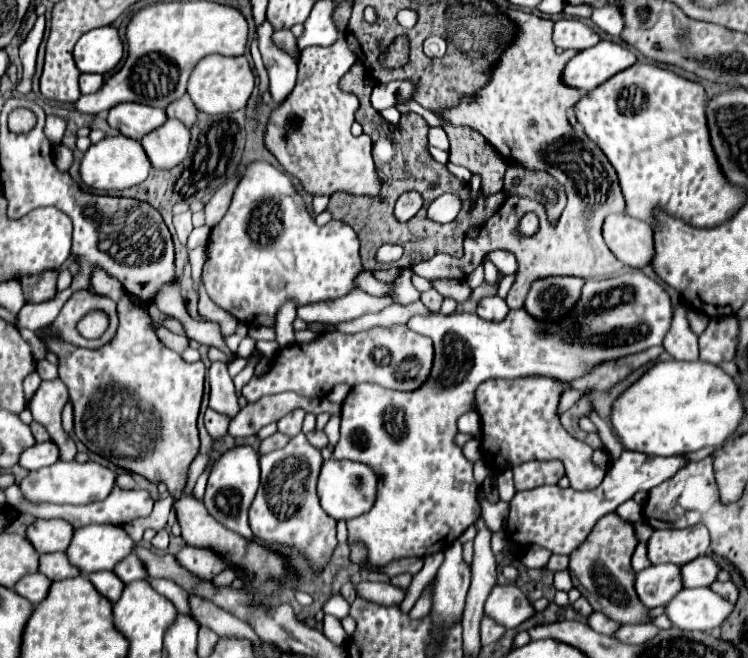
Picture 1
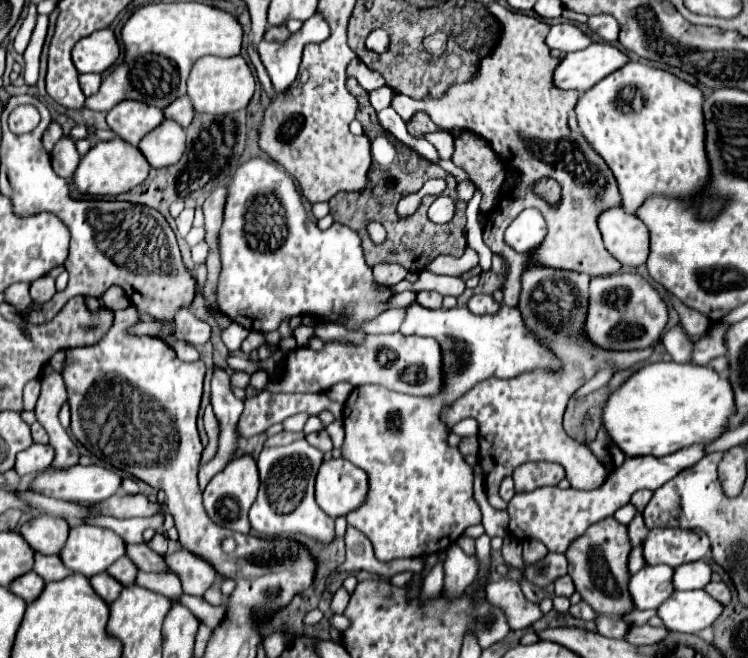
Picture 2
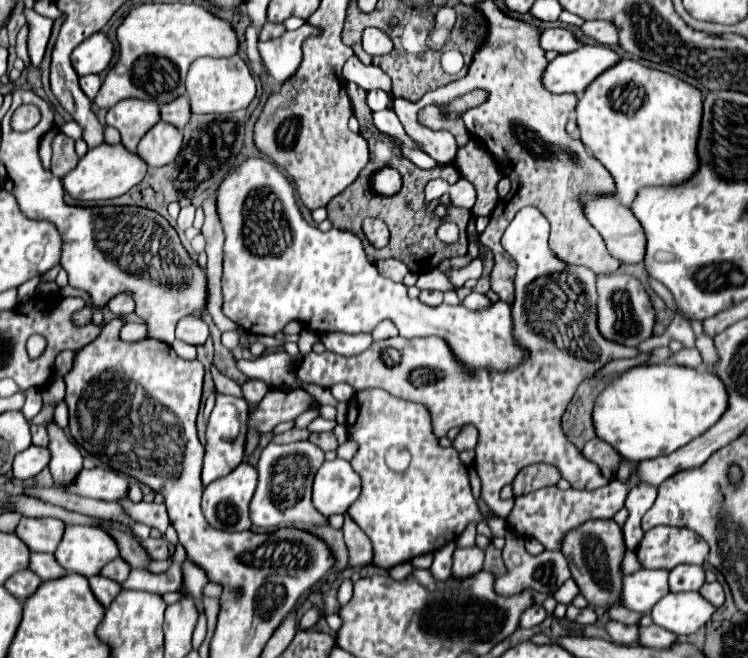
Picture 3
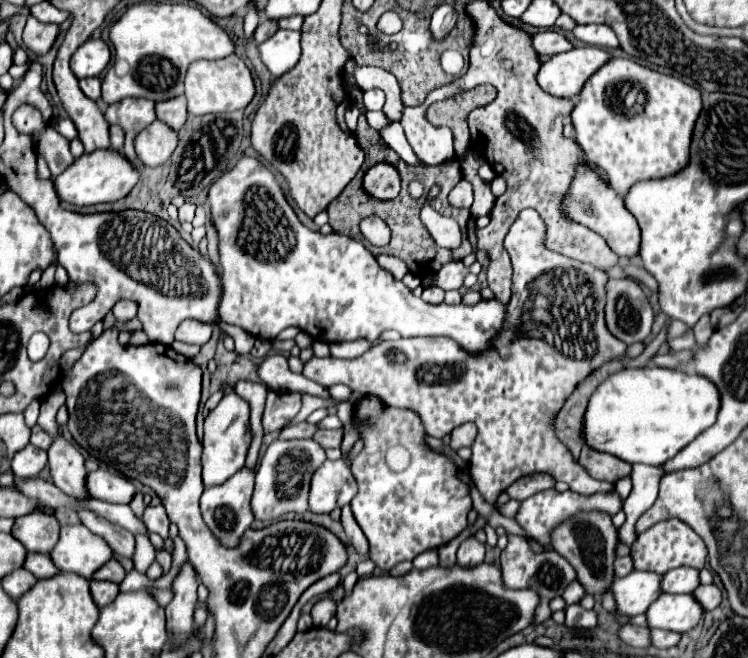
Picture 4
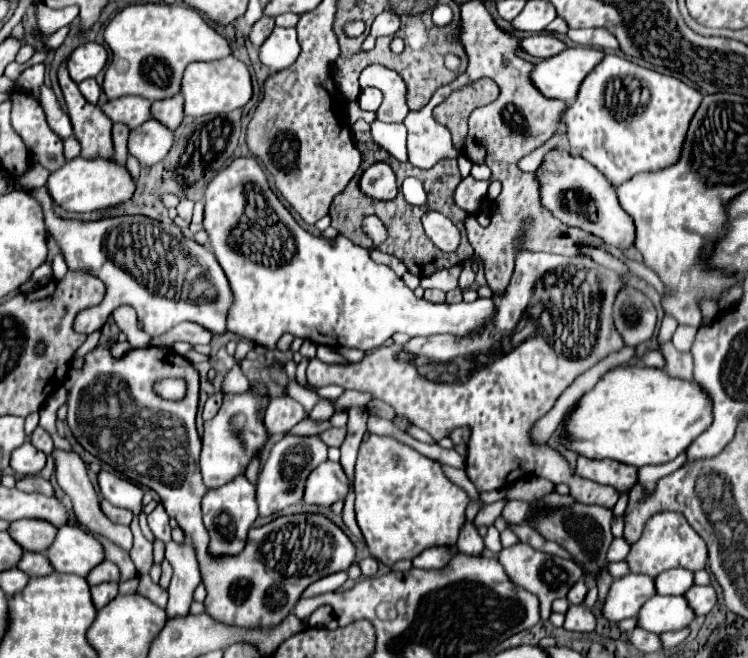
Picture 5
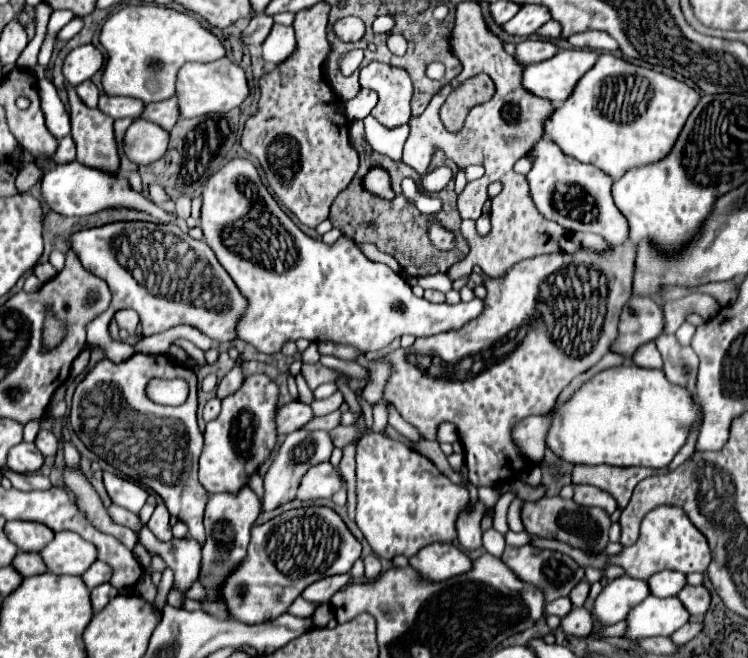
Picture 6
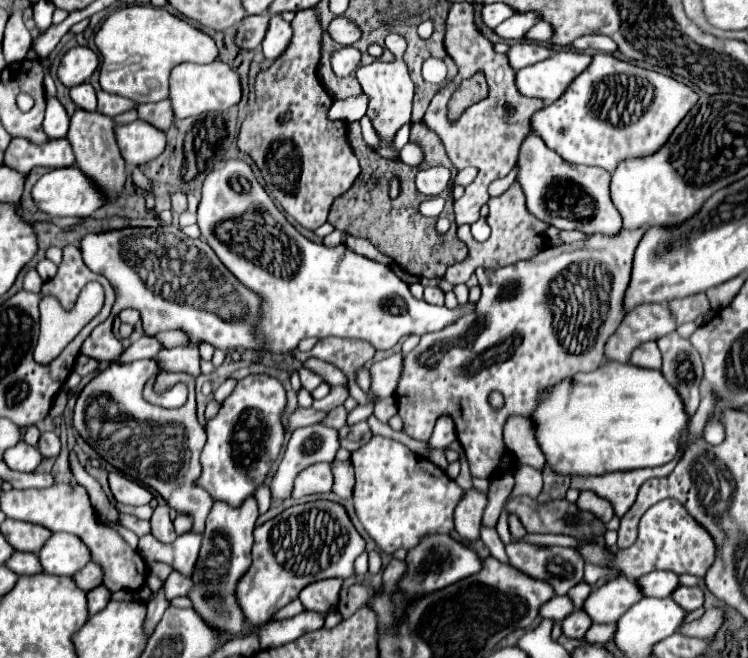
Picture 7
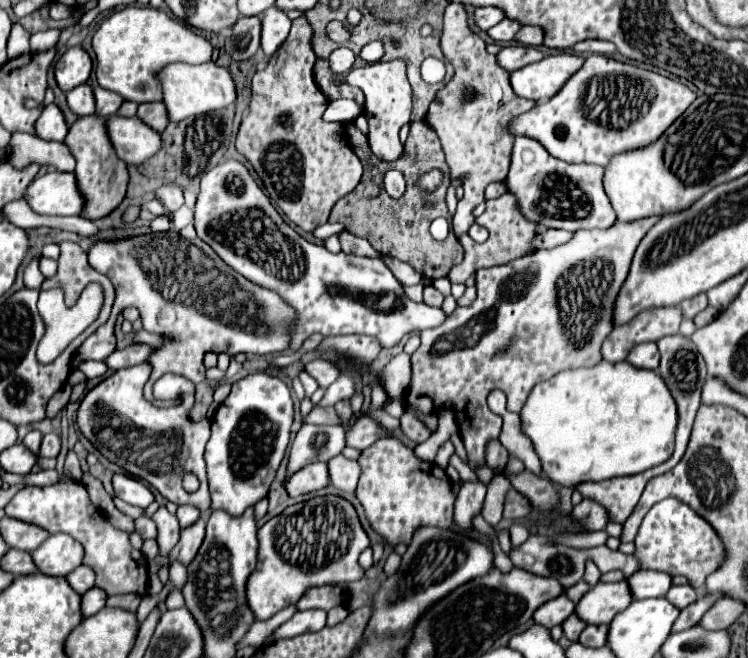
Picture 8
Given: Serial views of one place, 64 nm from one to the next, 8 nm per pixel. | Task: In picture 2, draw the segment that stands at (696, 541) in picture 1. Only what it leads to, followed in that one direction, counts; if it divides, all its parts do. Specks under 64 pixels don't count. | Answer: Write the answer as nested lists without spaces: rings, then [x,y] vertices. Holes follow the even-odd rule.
[[[652,528],[644,540],[644,558],[650,566],[680,566],[704,558],[710,552],[710,540],[702,530]]]

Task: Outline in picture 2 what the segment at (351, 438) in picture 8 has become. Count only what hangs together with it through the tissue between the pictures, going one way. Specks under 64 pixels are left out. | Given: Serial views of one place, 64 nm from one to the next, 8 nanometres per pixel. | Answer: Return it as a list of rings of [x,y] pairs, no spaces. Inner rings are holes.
[[[326,430],[308,434],[306,440],[308,440],[314,448],[318,448],[318,450],[322,450],[322,452],[330,452],[330,450],[332,450],[332,440],[330,440],[330,436],[326,434]]]

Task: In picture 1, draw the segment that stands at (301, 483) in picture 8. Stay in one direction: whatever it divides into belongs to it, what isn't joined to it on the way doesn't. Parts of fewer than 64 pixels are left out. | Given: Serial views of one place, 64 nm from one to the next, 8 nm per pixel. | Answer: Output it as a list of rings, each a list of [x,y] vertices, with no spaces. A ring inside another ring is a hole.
[[[326,460],[322,464],[322,472],[318,478],[318,496],[320,496],[320,504],[324,508],[326,514],[330,514],[336,520],[350,520],[350,518],[358,518],[362,514],[366,514],[374,502],[376,502],[376,490],[378,490],[378,482],[380,478],[374,474],[372,468],[368,468],[362,462],[350,460]],[[354,478],[362,480],[362,486],[356,488],[354,486]]]

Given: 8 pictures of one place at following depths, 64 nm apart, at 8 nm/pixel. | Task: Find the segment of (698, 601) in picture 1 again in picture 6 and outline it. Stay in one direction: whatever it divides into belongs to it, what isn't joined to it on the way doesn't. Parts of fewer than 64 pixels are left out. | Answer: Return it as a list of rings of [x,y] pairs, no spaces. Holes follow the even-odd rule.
[[[648,596],[630,612],[626,636],[632,642],[644,636],[670,636],[672,632],[682,628],[688,620],[690,614],[676,596],[672,598]]]

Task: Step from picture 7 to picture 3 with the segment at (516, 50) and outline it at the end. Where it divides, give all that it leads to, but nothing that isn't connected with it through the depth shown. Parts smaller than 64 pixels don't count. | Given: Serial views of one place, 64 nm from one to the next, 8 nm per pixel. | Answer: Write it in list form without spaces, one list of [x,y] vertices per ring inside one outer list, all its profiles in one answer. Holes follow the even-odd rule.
[[[548,28],[542,32],[542,38],[540,38],[540,46],[550,52],[572,52],[572,50],[578,50],[582,46],[582,42],[568,30],[568,28]]]

